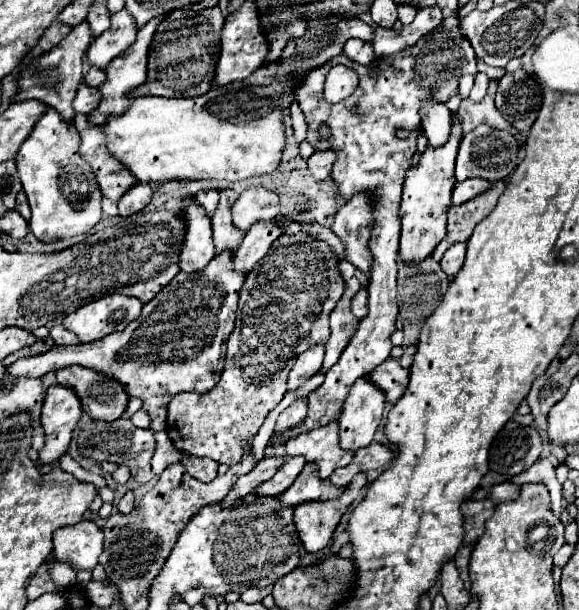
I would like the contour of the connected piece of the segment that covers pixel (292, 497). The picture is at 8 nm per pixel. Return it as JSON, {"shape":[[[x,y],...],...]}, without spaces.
{"shape":[[[305,466],[297,480],[279,496],[283,506],[299,506],[303,502],[323,502],[323,500],[333,500],[339,498],[343,490],[331,486],[331,482],[319,482],[315,478],[315,466]]]}

